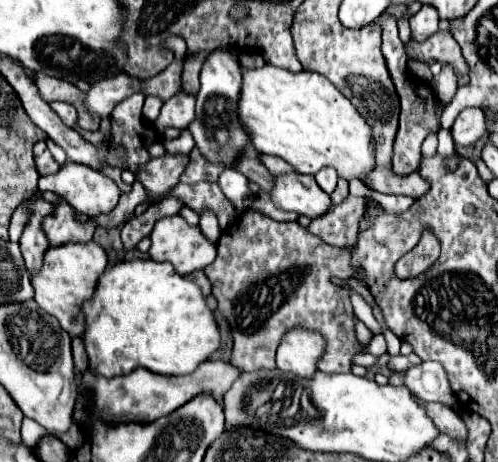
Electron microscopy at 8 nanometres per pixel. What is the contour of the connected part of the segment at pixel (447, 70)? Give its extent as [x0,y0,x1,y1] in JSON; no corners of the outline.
[431,64,457,104]

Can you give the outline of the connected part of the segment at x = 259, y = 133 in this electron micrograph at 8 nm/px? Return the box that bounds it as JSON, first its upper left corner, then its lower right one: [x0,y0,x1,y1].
[239,64,375,182]

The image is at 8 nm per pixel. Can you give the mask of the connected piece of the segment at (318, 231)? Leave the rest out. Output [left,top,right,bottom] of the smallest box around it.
[307,196,365,246]

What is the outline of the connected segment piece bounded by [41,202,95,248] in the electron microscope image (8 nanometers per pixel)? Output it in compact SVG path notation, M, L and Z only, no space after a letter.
M63 202L55 206L55 212L51 216L45 216L41 222L45 236L49 238L49 246L63 246L67 242L89 242L95 232L95 224L87 220L85 224L75 220L75 210Z

